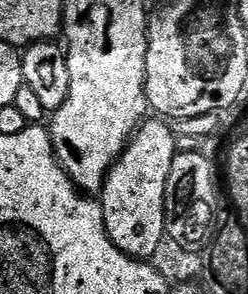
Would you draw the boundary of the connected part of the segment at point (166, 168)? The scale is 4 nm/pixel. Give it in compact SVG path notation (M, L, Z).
M147 119L142 126L134 132L120 159L106 174L106 181L102 184L100 204L106 234L112 239L112 243L122 253L129 257L139 259L154 259L166 236L166 192L168 191L168 175L172 175L172 163L177 157L177 136L169 124L162 119Z

